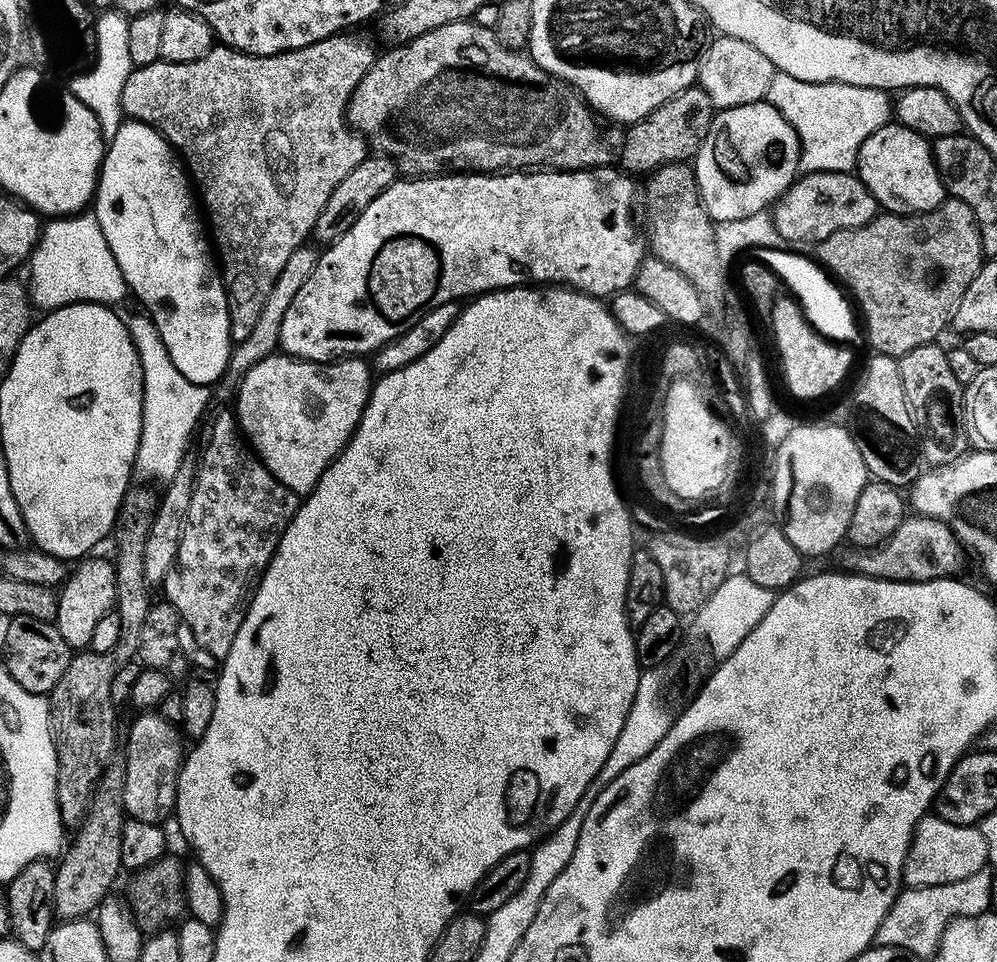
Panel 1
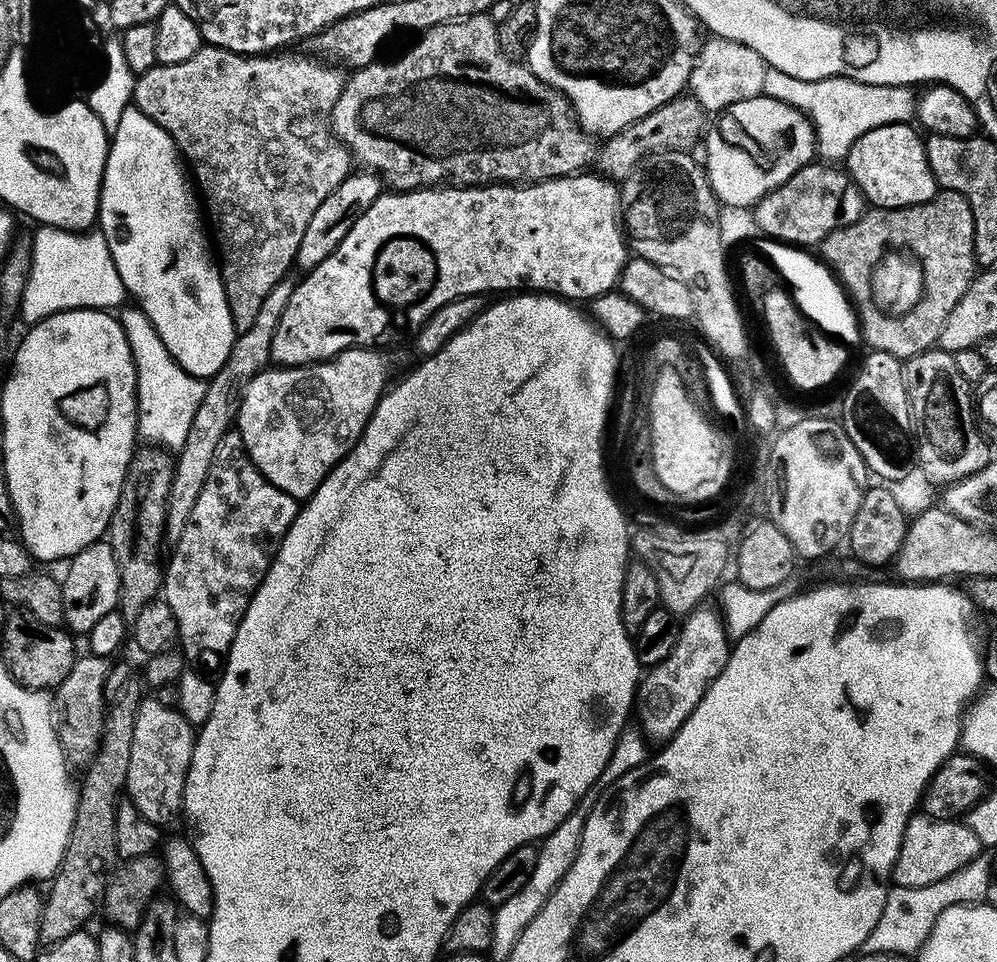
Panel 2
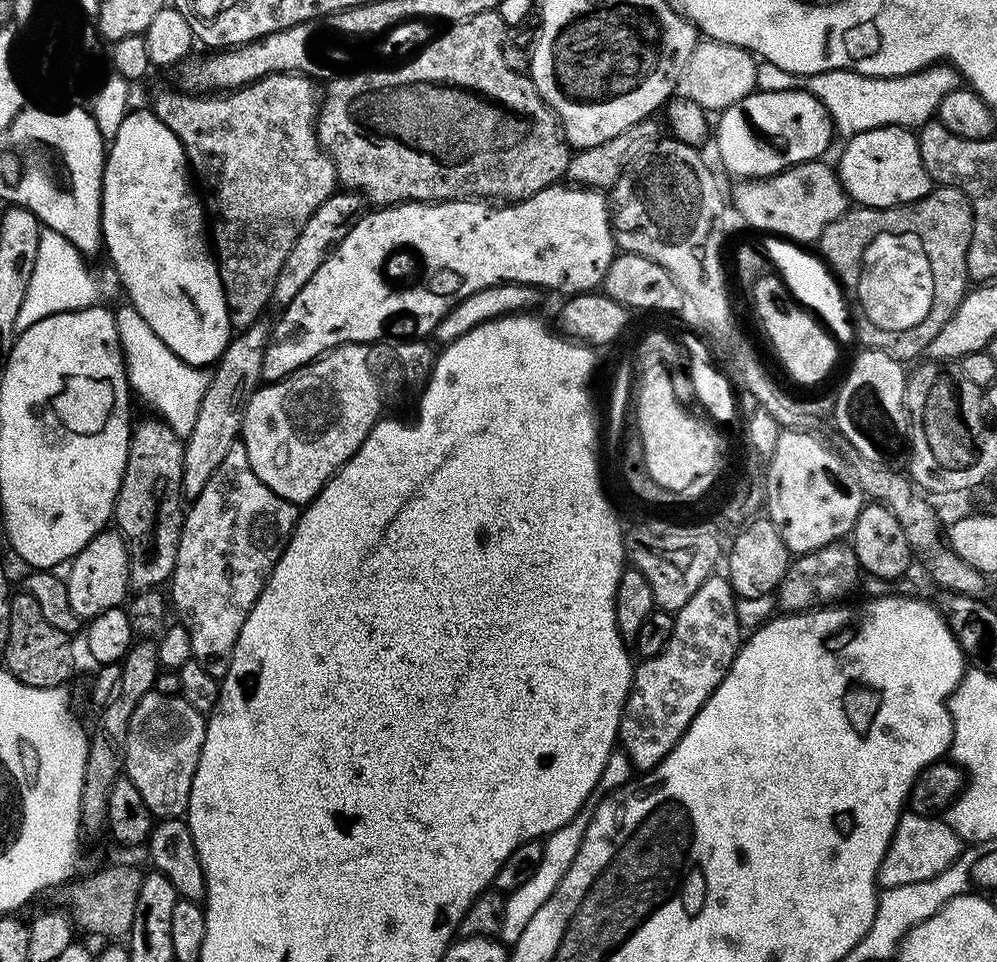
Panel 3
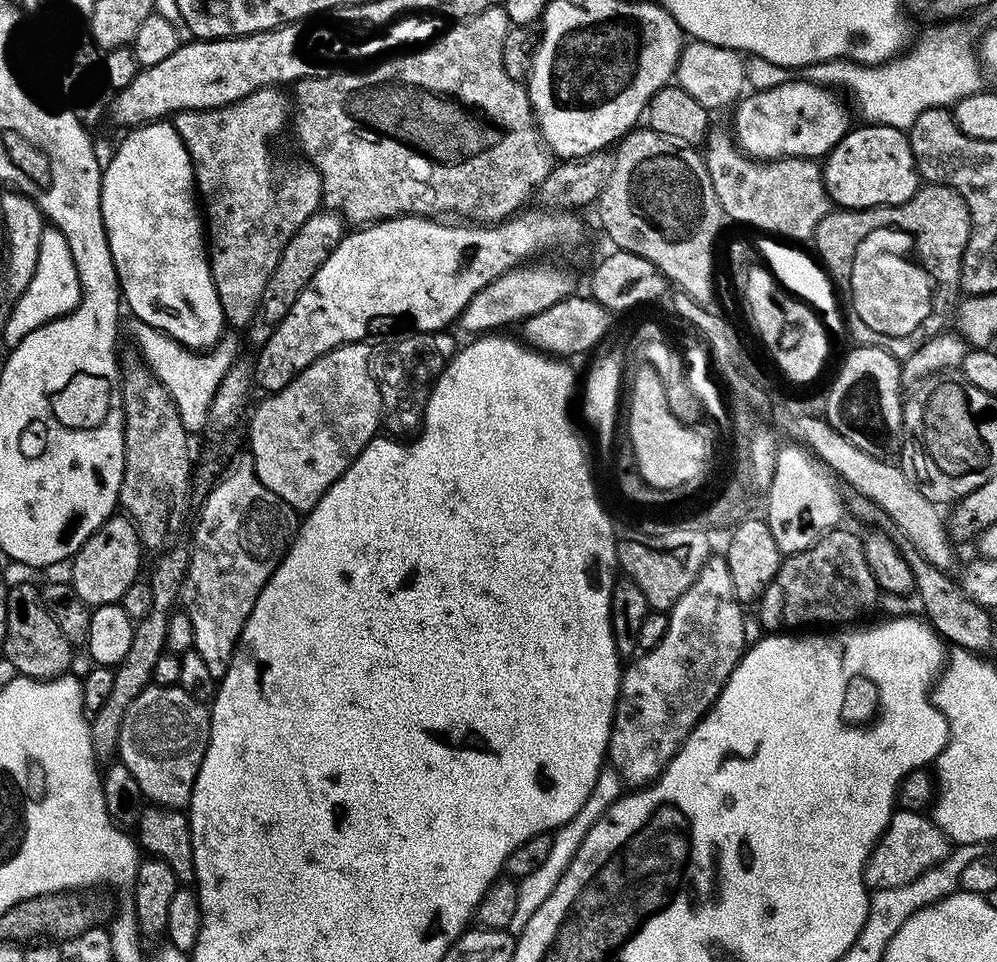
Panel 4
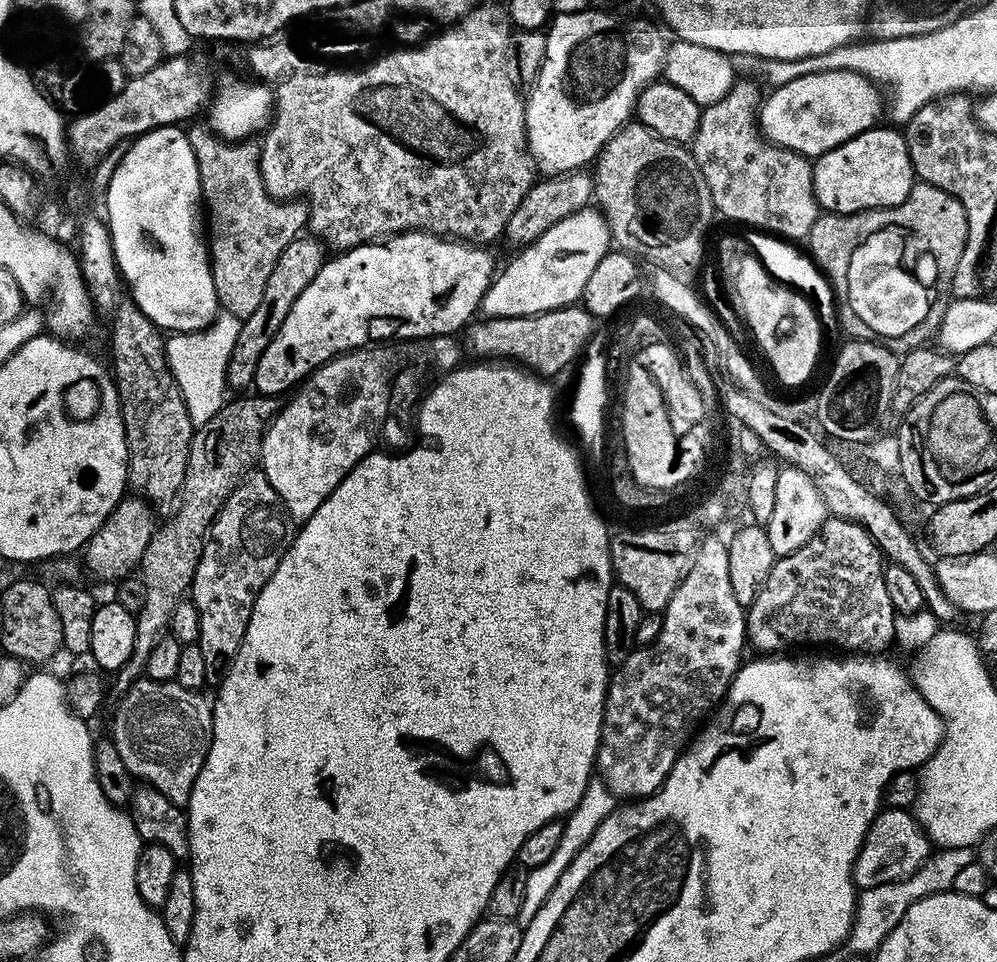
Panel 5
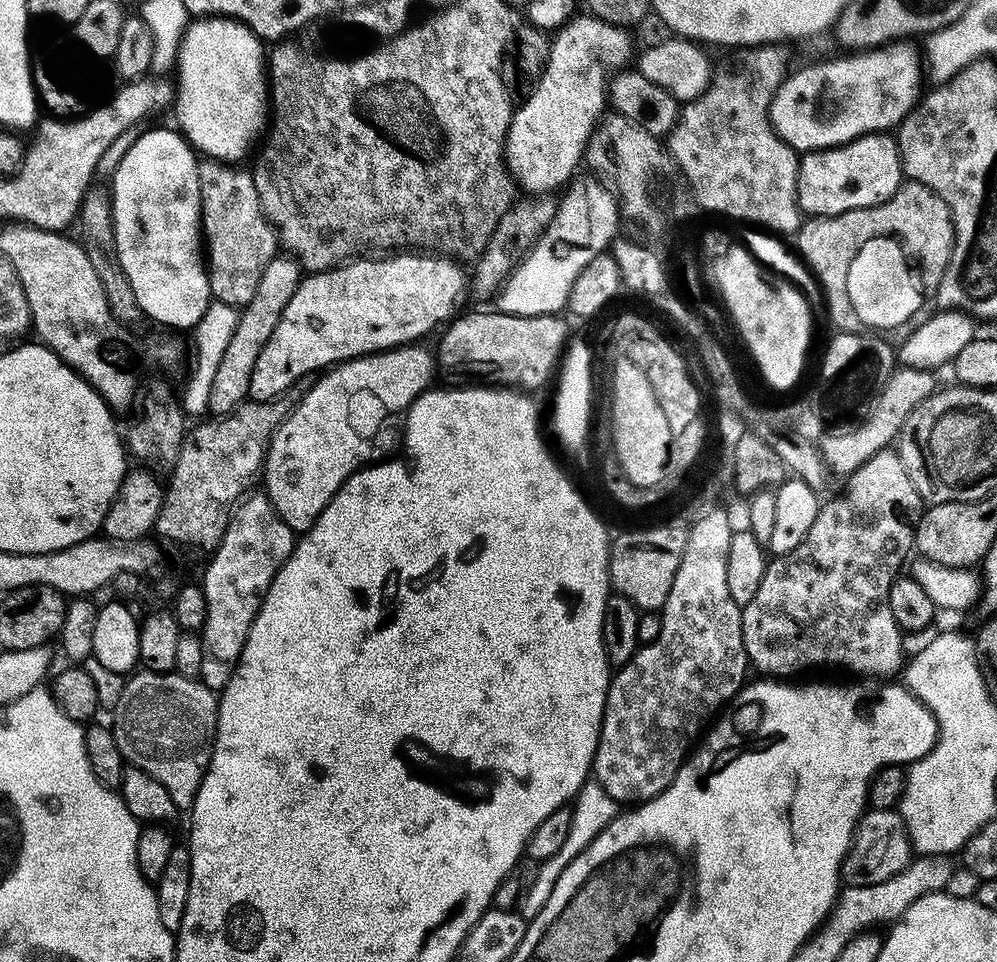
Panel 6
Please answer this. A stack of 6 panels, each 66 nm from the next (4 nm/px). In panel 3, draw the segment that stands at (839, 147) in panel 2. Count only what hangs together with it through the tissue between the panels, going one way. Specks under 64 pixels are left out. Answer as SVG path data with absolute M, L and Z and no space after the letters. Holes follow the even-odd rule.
M760 62L756 65L756 87L761 92L790 92L800 89L810 93L814 98L818 98L828 111L833 129L839 135L841 132L841 137L847 138L875 128L919 129L936 116L936 110L942 98L946 98L946 94L950 94L958 87L958 73L955 68L941 62L933 64L931 68L924 68L921 72L911 72L905 76L863 76L846 70L830 70L813 76L796 76L793 72L784 72L782 66Z

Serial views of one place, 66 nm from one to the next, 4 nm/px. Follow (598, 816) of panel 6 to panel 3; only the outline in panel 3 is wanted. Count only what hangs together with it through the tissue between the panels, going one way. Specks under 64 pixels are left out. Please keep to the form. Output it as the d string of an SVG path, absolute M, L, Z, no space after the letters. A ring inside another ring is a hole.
M614 750L602 770L598 787L590 793L587 802L578 810L578 814L574 814L574 818L570 818L570 822L566 822L566 826L558 826L558 830L554 830L543 841L542 862L538 862L538 870L534 870L534 874L530 874L530 878L526 878L526 882L522 882L522 886L518 886L518 890L507 893L504 901L504 921L498 936L505 945L514 945L518 942L518 938L522 938L522 930L526 930L530 918L534 918L534 914L538 914L538 910L545 904L546 898L550 898L550 894L554 894L558 882L562 882L566 870L570 870L570 862L574 862L574 858L578 854L578 846L582 846L582 838L590 826L590 818L600 801L607 793L615 792L617 788L628 783L633 779L633 776L634 769L628 760L628 755L623 750Z

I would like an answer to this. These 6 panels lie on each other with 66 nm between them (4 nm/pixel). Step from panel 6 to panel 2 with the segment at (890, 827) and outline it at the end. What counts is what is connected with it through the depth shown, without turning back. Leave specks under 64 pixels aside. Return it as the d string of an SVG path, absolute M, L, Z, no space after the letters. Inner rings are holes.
M914 814L906 822L906 830L902 834L902 846L892 867L891 883L897 888L934 886L934 882L954 874L954 870L962 870L962 866L966 866L966 862L973 860L981 851L978 834L974 834L966 822Z

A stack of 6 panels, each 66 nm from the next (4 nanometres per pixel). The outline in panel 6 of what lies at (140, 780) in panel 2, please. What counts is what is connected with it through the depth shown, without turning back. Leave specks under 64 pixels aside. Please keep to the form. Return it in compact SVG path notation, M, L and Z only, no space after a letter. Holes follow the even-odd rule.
M136 670L127 677L124 689L116 700L116 713L110 719L110 727L118 742L118 750L133 768L146 770L150 778L158 778L166 786L177 810L191 809L194 798L202 786L202 778L212 761L212 747L216 741L218 722L218 696L199 679L191 680L170 672L146 672Z

